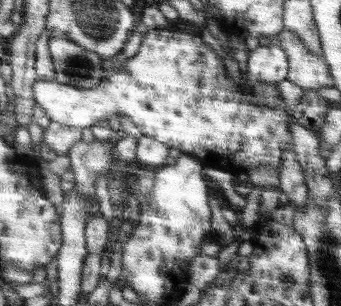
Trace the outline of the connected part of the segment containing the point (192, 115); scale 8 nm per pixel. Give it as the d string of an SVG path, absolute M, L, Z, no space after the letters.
M168 22L162 29L149 30L142 41L139 51L134 57L128 57L121 65L114 69L114 73L103 79L96 87L92 89L80 89L78 86L65 85L63 82L39 81L34 83L33 97L35 103L41 106L52 122L58 122L62 125L76 126L79 128L92 127L98 123L107 123L112 117L120 118L121 116L128 116L128 119L135 123L136 127L140 129L140 133L146 137L152 137L156 141L160 141L167 145L172 153L184 153L201 158L204 156L207 164L212 167L228 171L230 174L241 174L244 176L247 172L252 171L252 168L272 168L276 171L280 170L282 165L282 153L292 145L292 133L290 129L290 121L293 119L293 114L287 111L287 108L292 108L294 105L300 103L303 95L303 87L296 85L290 81L280 81L275 84L276 92L279 94L277 103L257 103L249 89L249 80L244 77L240 81L236 81L236 77L232 77L232 69L228 69L228 61L224 61L224 53L220 53L220 49L212 49L212 41L208 41L208 37L201 37L201 33L188 33L188 29L184 29L184 25L178 23Z

